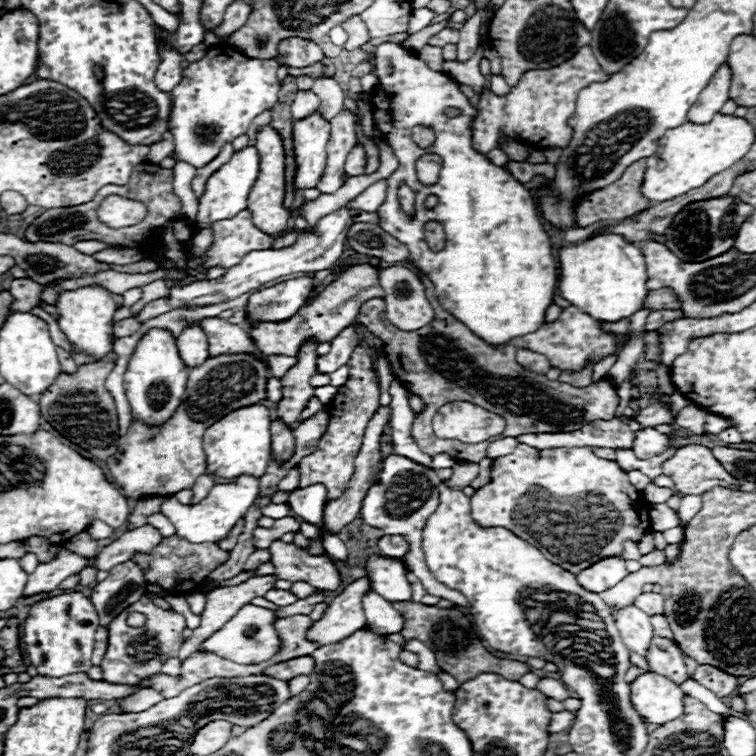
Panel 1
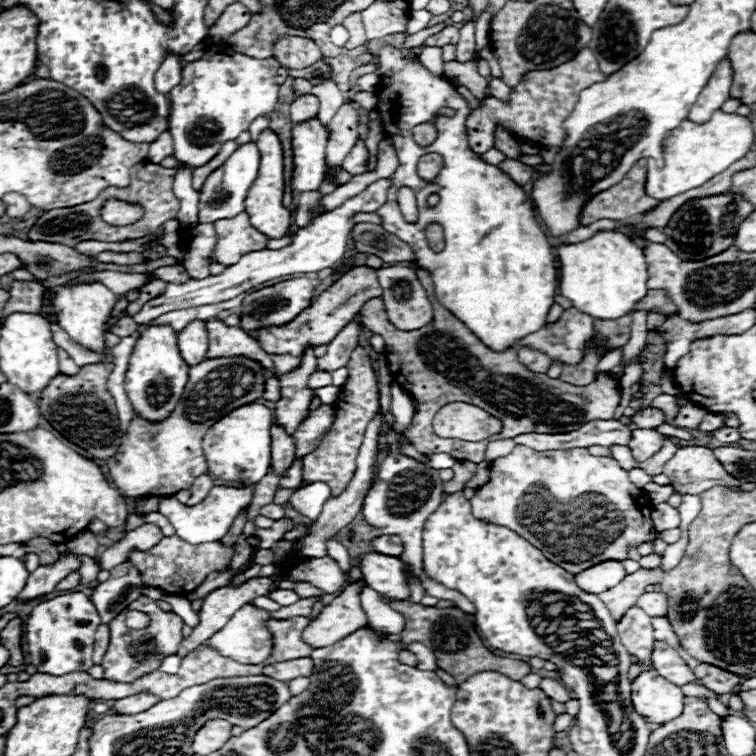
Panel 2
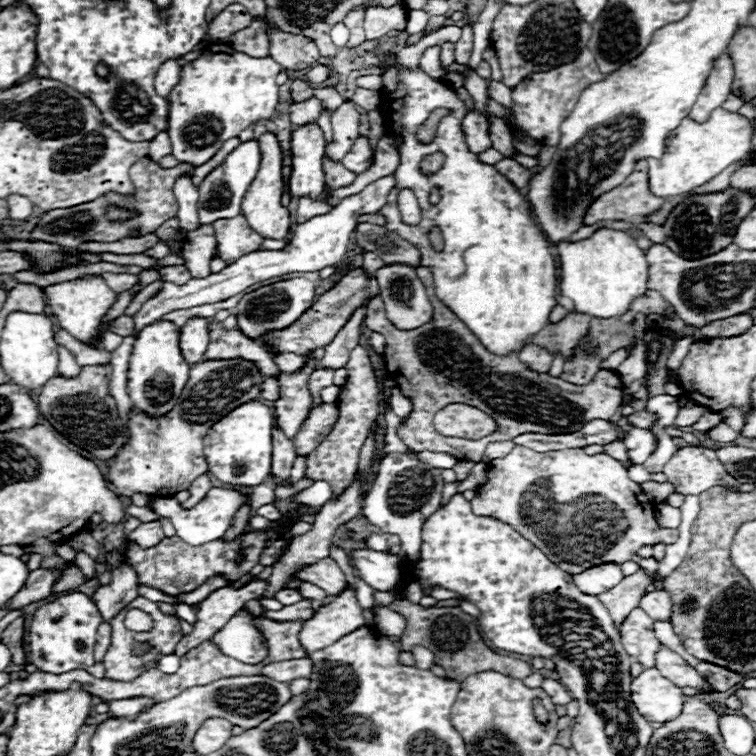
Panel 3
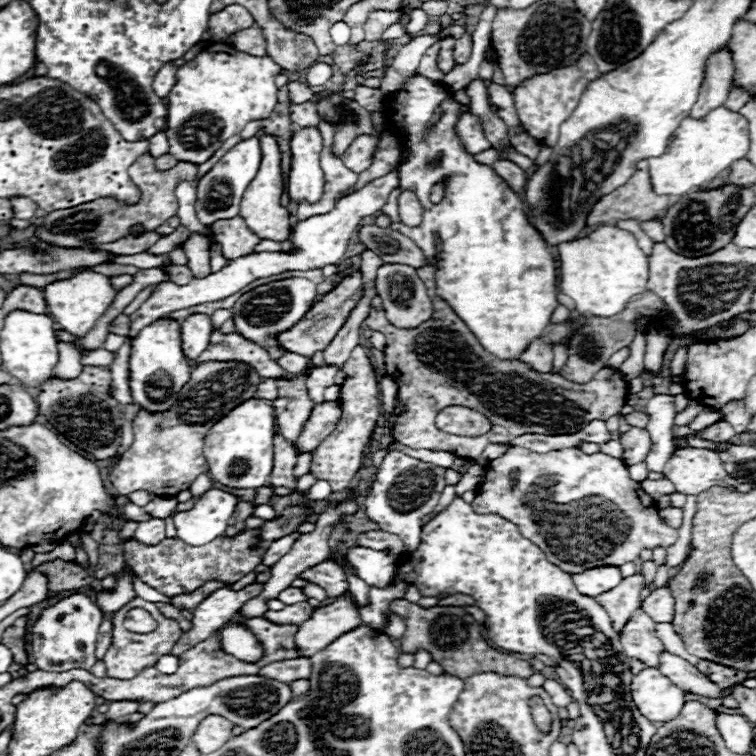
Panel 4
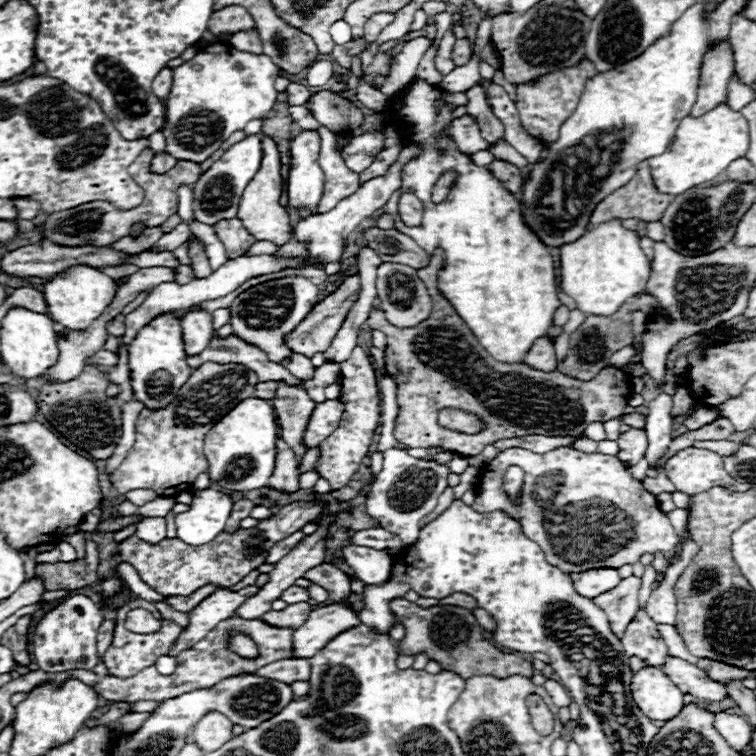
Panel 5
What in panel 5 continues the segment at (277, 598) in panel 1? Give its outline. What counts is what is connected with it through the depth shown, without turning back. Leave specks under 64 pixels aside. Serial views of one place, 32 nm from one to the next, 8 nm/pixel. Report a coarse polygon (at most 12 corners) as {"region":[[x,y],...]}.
{"region":[[290,586],[280,600],[286,604],[308,602],[306,588]]}

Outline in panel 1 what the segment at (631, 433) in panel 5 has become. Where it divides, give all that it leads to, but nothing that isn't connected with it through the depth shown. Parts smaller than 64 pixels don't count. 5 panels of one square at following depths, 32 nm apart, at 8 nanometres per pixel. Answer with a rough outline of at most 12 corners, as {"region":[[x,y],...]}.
{"region":[[654,428],[636,432],[632,450],[640,460],[674,446],[672,436]]}

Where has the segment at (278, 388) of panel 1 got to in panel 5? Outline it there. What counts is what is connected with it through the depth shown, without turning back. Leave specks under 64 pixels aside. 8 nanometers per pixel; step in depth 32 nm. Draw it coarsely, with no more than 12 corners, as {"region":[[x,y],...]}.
{"region":[[276,382],[256,384],[254,396],[272,400]]}

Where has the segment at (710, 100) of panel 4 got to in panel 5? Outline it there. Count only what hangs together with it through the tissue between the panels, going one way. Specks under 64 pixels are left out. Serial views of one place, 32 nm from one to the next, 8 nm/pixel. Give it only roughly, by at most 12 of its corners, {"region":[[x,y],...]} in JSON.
{"region":[[728,42],[704,58],[698,100],[700,118],[726,102],[734,58]]}

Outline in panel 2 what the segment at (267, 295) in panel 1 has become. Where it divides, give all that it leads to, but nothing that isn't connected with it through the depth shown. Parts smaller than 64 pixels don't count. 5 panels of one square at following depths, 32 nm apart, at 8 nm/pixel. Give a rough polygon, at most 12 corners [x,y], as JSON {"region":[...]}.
{"region":[[308,278],[248,294],[244,330],[290,322],[312,302]]}

